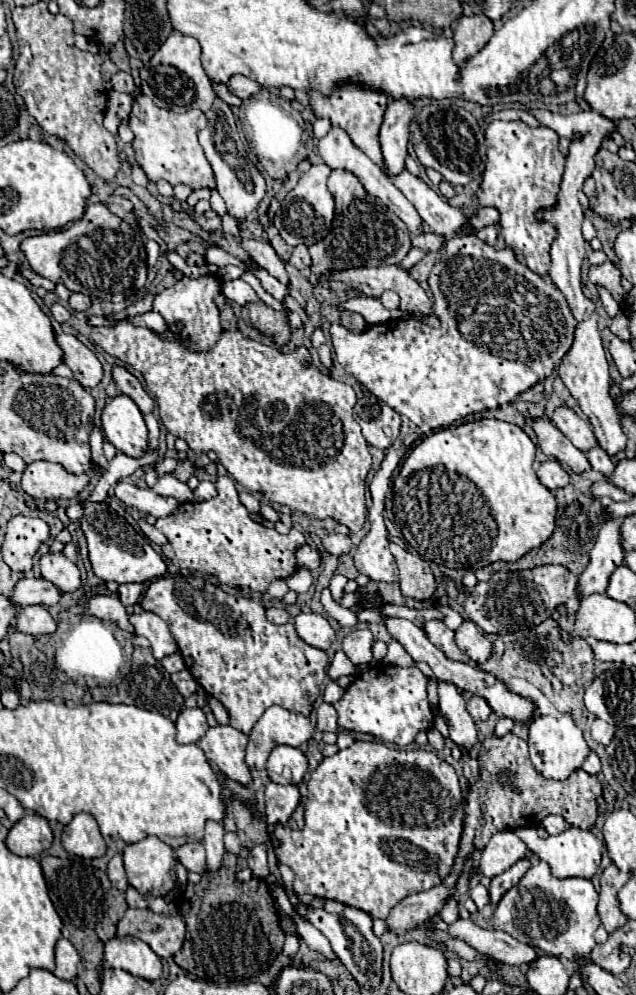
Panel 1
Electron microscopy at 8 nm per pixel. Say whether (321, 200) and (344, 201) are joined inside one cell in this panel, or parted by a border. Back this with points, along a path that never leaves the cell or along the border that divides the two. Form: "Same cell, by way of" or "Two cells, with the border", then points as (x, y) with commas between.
Two cells, with the border (309, 247), (325, 239), (335, 217), (334, 198), (327, 188), (327, 180), (332, 170)

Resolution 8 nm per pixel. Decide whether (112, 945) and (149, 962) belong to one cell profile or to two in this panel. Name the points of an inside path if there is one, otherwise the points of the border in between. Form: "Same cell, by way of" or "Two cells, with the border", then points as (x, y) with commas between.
Same cell, by way of (146, 968)

